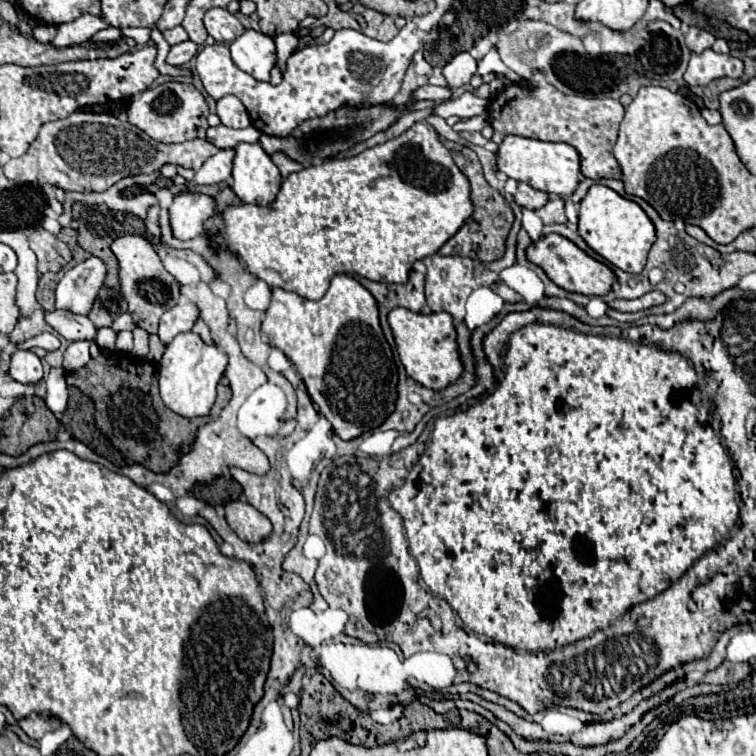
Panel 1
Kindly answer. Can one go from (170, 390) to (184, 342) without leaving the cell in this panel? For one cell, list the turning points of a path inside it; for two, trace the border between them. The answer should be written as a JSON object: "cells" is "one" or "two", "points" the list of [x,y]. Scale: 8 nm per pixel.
{"cells":"one","points":[[183,369]]}

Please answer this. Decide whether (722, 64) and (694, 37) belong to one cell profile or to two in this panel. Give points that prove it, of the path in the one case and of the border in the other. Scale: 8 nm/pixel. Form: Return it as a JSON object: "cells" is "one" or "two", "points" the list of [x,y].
{"cells":"two","points":[[692,53],[701,54],[704,53],[706,50],[711,49]]}

